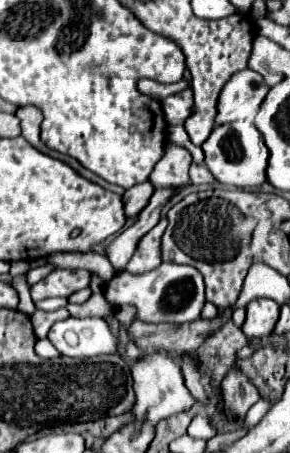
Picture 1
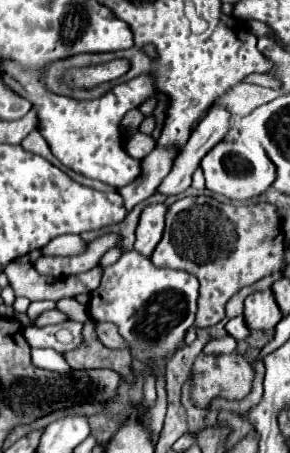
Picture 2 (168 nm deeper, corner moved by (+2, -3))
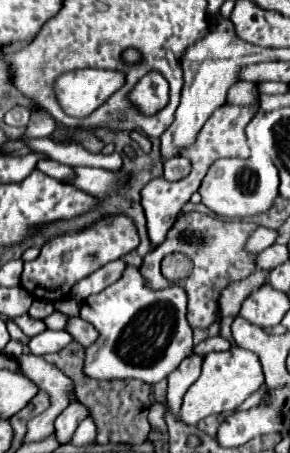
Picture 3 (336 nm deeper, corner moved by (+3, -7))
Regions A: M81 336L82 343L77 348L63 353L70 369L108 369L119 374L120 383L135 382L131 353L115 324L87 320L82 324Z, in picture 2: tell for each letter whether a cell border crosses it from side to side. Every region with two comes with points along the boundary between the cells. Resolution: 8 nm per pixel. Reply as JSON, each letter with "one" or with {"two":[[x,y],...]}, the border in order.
{"A":{"two":[[95,322],[95,337],[100,343],[110,348],[124,348]]}}

